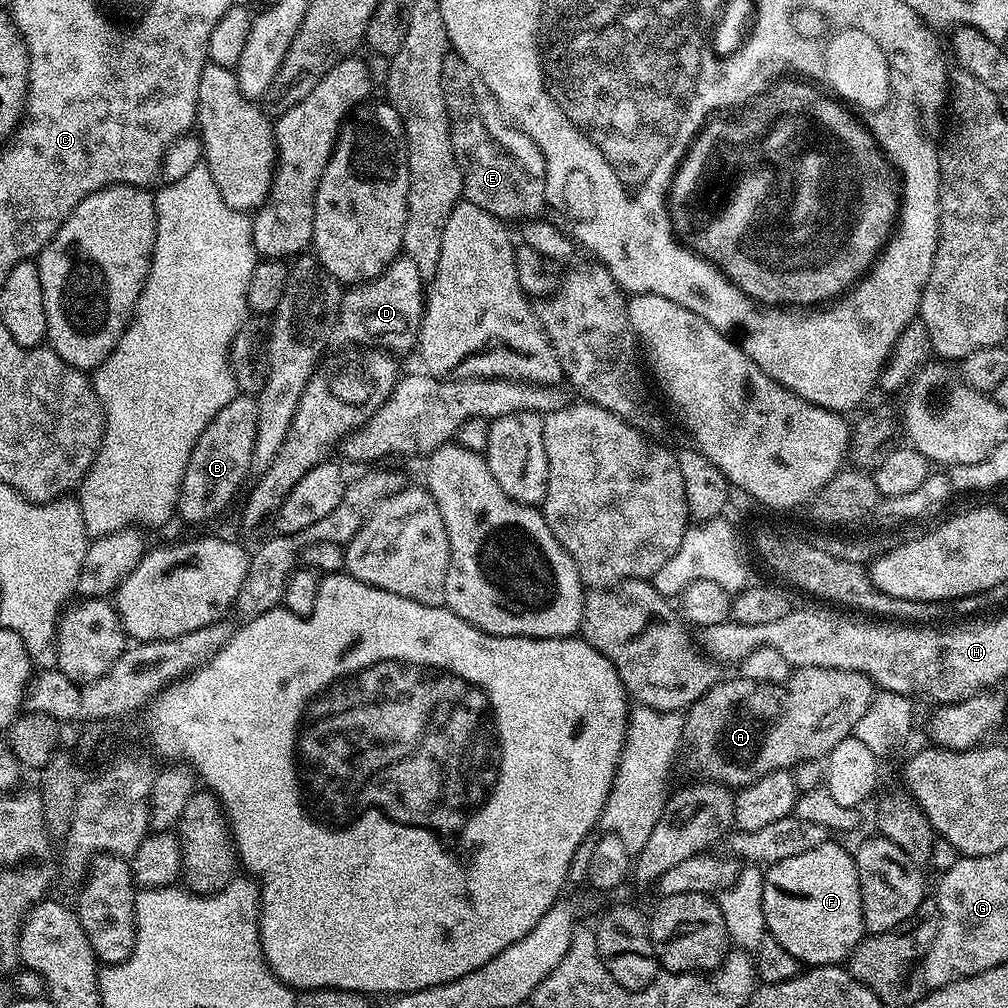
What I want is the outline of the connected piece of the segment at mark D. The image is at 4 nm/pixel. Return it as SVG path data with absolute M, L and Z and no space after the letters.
M398 258L378 278L349 287L340 303L340 313L336 319L335 331L345 340L345 345L361 348L383 348L386 352L401 354L417 347L420 339L420 320L424 316L426 281L418 274L418 266L407 258Z

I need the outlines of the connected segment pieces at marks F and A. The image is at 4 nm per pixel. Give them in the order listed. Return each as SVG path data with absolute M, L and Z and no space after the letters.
M829 842L804 854L782 858L764 872L765 929L804 966L836 966L847 961L864 939L858 870L851 851Z
M822 666L797 668L783 684L763 684L739 674L733 676L733 680L721 679L719 684L714 685L706 694L702 694L702 698L698 698L692 703L692 707L687 709L684 716L684 738L682 741L683 747L688 747L688 760L692 763L693 770L697 772L697 777L715 780L716 783L725 784L727 788L733 790L739 790L748 784L758 782L771 772L791 770L807 760L823 761L830 754L830 750L834 750L834 746L838 746L838 742L842 742L847 736L852 735L858 718L862 718L862 714L866 714L866 706L870 706L874 695L872 679L866 674L858 674L854 670L830 670Z

